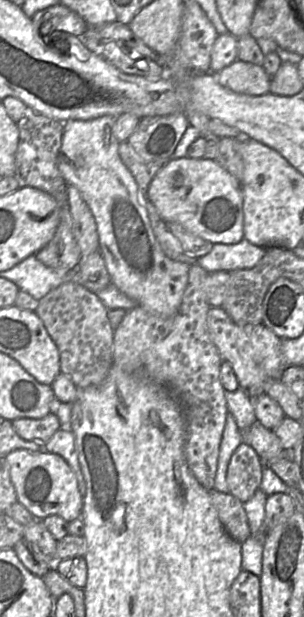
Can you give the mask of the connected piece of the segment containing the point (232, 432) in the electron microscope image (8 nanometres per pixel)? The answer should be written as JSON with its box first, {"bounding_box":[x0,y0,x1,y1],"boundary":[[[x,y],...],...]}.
{"bounding_box":[213,412,242,493],"boundary":[[[228,412],[220,443],[218,465],[213,489],[222,493],[229,493],[229,487],[226,481],[228,464],[231,456],[242,442],[242,432],[238,428],[233,415]]]}

